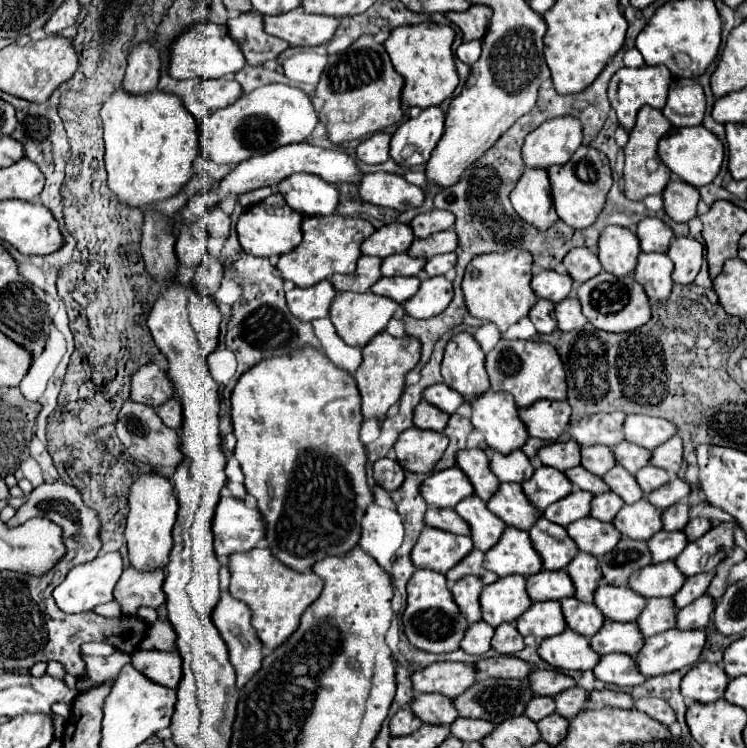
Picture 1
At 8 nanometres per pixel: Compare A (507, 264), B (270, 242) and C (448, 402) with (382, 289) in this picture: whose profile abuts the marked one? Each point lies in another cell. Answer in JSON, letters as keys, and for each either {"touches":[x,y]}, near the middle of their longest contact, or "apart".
{"A":"apart","B":"apart","C":"apart"}

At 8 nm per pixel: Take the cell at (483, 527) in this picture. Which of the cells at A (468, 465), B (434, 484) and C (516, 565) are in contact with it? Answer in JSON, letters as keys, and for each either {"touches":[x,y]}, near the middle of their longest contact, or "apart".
{"A":{"touches":[480,498]},"B":{"touches":[463,499]},"C":{"touches":[497,541]}}

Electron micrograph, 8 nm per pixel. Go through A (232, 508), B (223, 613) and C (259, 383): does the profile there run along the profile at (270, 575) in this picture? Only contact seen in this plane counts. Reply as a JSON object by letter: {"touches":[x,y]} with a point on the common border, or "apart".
{"A":{"touches":[243,552]},"B":{"touches":[250,616]},"C":{"touches":[282,561]}}

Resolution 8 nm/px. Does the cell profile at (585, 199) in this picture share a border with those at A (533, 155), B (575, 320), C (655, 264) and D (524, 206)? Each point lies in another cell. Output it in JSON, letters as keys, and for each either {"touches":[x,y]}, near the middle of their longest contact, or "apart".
{"A":{"touches":[567,163]},"B":"apart","C":"apart","D":{"touches":[551,196]}}

